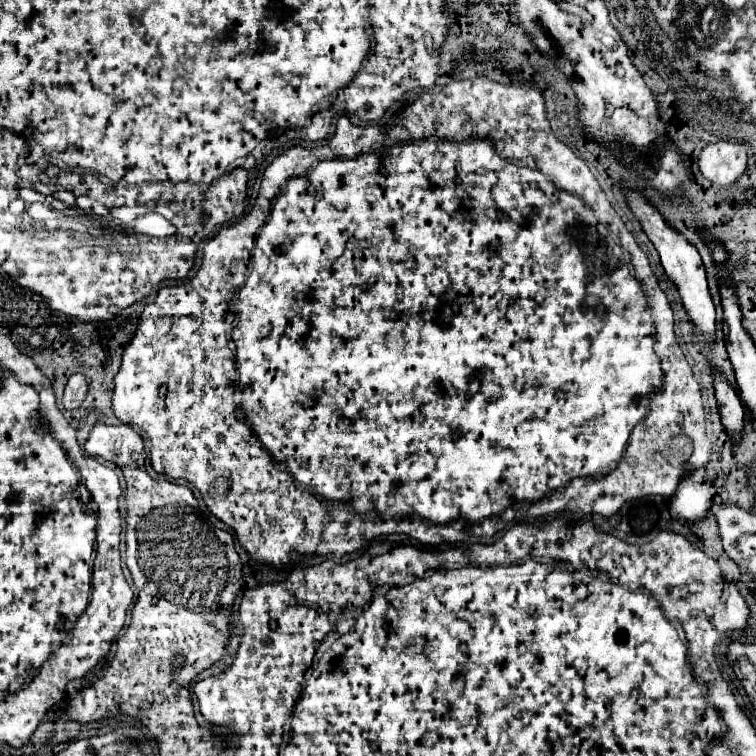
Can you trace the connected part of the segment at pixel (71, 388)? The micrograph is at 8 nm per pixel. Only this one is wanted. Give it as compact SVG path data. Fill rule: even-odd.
M73 373L64 389L62 404L65 409L77 409L85 400L88 385L83 373Z

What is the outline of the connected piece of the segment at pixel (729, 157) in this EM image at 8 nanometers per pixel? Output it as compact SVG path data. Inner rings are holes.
M717 141L701 151L697 165L705 179L717 185L731 185L745 173L747 153L741 143Z

